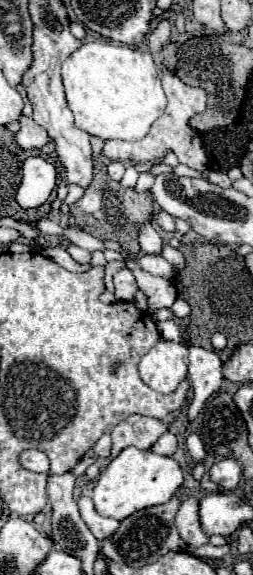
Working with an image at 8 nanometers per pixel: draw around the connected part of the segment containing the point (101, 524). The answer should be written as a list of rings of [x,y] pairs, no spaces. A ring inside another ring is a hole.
[[[80,497],[78,499],[78,507],[80,507],[80,515],[82,515],[84,523],[88,525],[92,535],[96,539],[100,539],[100,541],[112,537],[116,533],[116,529],[120,527],[120,523],[116,519],[108,519],[108,517],[98,515],[90,497]]]

